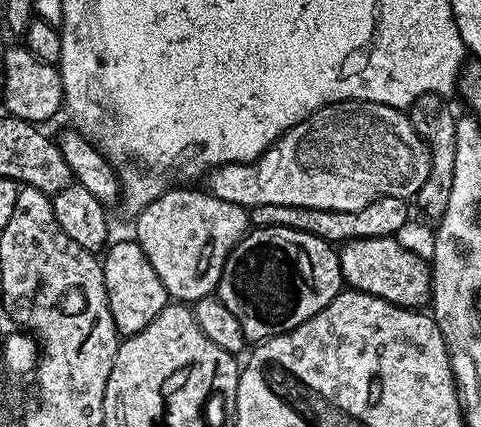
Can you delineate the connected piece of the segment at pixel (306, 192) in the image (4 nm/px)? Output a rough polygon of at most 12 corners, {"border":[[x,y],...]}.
{"border":[[339,101],[207,192],[362,211],[415,198],[428,147],[407,112]]}

